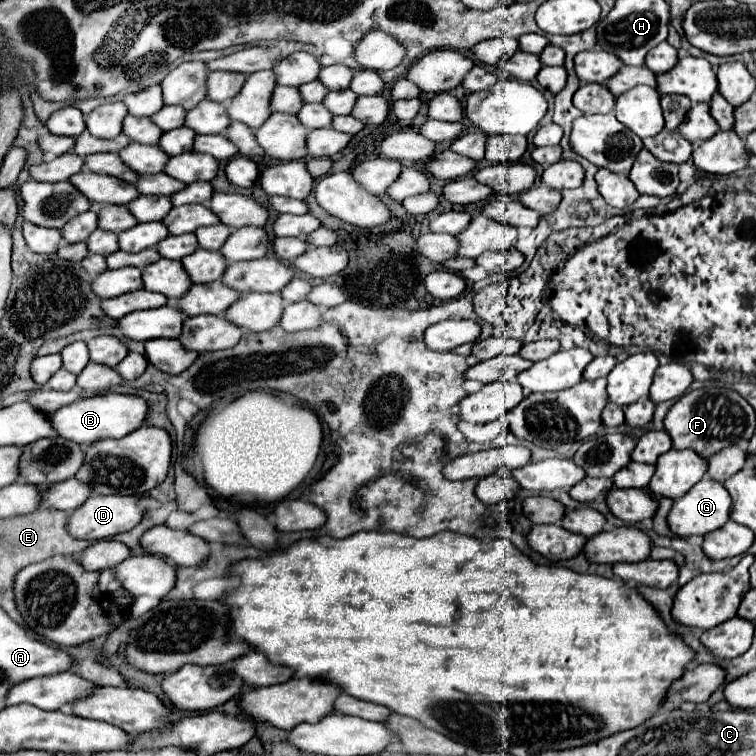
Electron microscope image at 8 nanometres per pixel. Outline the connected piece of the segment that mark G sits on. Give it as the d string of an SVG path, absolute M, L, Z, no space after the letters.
M702 479L684 497L674 501L674 507L668 513L668 525L680 537L706 535L706 533L722 527L730 519L730 507L732 507L732 499L726 491L724 483L718 483L714 479Z

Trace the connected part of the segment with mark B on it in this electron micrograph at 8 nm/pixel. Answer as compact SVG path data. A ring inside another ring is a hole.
M104 393L90 399L80 399L78 403L70 403L68 407L60 407L50 415L50 421L60 437L72 439L78 445L92 445L102 439L118 439L136 429L140 429L146 421L148 405L140 395L116 395Z

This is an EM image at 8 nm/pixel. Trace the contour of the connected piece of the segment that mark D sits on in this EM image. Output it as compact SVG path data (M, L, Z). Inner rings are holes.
M92 495L68 519L68 531L76 539L92 539L92 541L100 541L106 537L114 537L118 533L126 533L134 529L146 513L146 509L140 505L140 499L142 497L138 495L128 495L128 497L126 495Z

